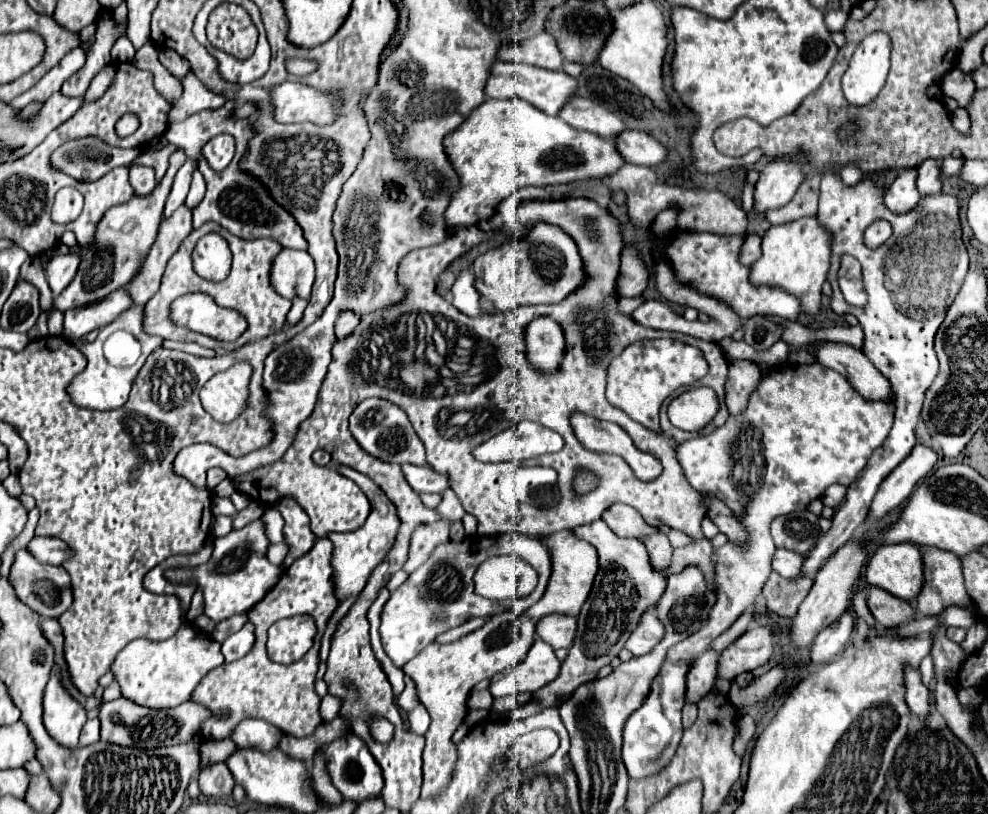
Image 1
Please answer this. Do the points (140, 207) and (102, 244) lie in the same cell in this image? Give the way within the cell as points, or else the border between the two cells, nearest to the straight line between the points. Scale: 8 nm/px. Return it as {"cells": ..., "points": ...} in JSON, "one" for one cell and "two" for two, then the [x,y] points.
{"cells":"one","points":[[103,223]]}

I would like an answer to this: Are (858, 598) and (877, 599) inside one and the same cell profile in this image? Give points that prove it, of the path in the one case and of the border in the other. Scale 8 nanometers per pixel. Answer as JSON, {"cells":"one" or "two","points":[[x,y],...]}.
{"cells":"two","points":[[866,593],[868,608],[870,609],[870,612],[872,613],[874,620],[876,620],[878,626]]}

